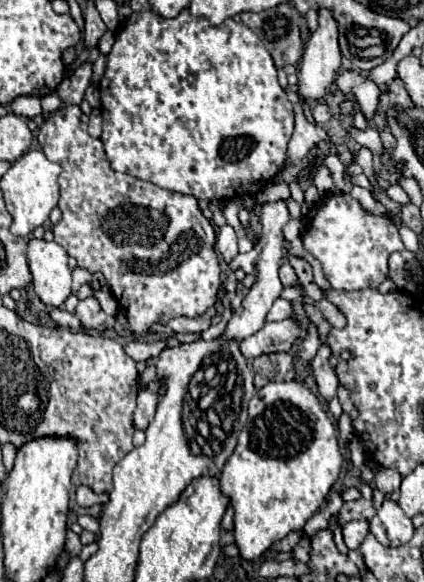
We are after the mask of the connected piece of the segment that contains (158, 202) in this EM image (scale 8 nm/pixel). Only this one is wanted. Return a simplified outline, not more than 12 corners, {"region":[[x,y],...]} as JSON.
{"region":[[80,107],[38,131],[54,241],[128,319],[200,317],[216,233],[190,195],[116,173]]}

